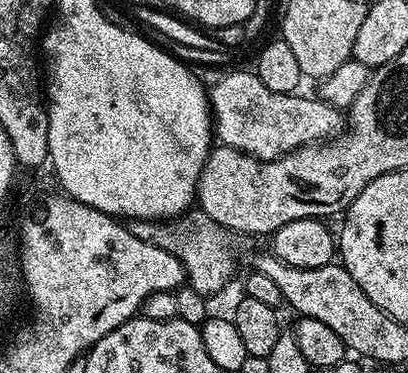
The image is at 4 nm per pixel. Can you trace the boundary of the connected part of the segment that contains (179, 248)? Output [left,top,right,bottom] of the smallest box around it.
[126,209,235,296]

